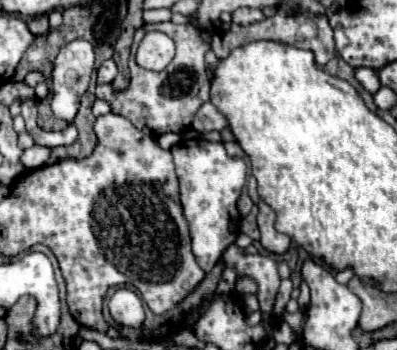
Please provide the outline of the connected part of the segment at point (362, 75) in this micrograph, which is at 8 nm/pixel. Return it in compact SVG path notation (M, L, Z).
M358 68L358 70L356 70L356 80L358 80L368 92L372 92L372 94L378 92L378 76L376 76L376 72L374 72L372 68Z

